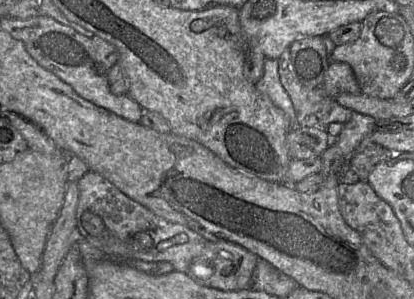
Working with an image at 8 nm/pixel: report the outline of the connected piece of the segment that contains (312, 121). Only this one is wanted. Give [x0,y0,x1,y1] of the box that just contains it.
[278,52,353,130]

